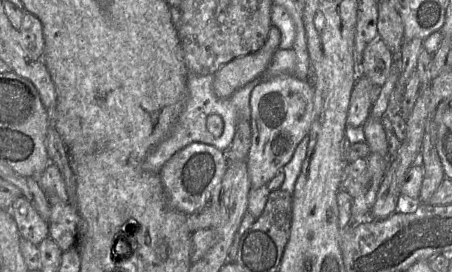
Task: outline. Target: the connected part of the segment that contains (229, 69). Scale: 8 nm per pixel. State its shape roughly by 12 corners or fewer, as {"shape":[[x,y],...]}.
{"shape":[[272,26],[259,50],[214,74],[216,96],[230,98],[261,77],[279,49]]}

